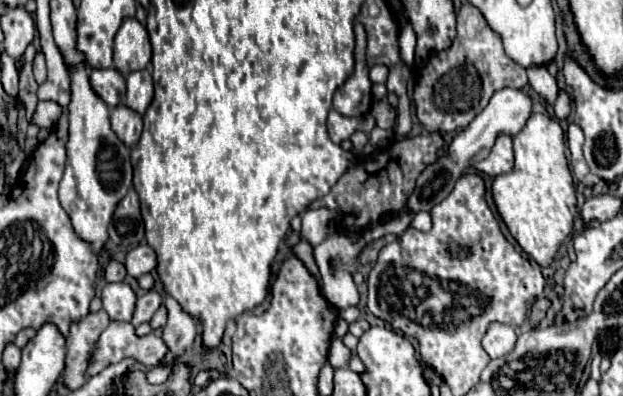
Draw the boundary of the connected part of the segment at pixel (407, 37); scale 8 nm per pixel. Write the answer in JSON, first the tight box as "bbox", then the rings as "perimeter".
{"bbox":[399,23,417,65],"perimeter":[[[405,23],[401,29],[401,37],[399,37],[399,45],[401,45],[401,57],[405,59],[405,63],[413,65],[413,57],[415,57],[415,41],[417,35],[411,27],[411,23]]]}

